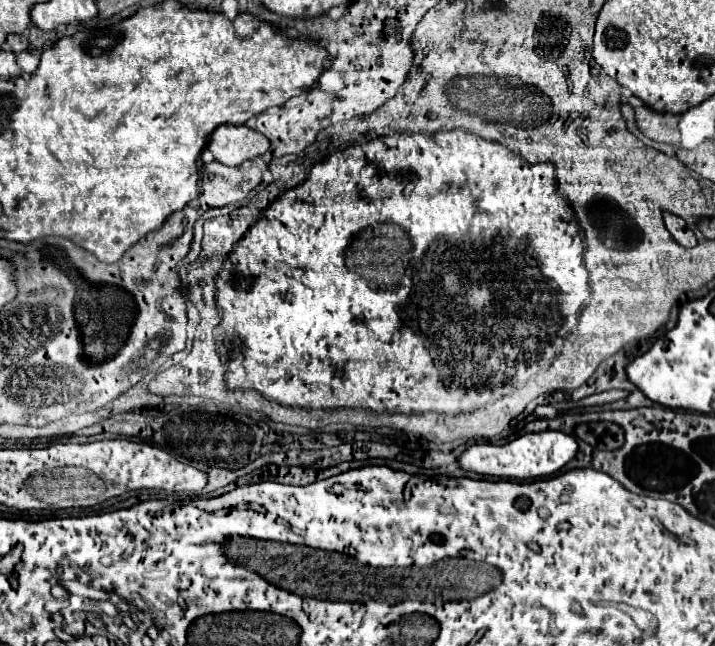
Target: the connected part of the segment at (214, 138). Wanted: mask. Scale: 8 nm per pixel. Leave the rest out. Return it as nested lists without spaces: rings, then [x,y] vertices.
[[[221,125],[213,131],[207,149],[223,165],[237,167],[269,151],[271,141],[247,125]]]

